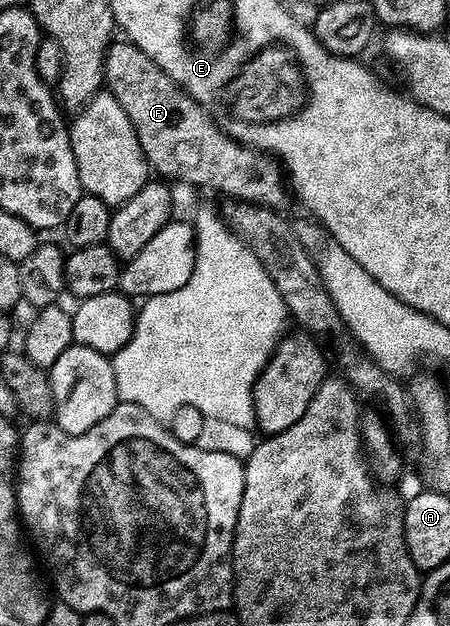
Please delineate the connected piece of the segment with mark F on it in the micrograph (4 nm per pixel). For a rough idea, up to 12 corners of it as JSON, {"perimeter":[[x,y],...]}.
{"perimeter":[[132,41],[104,84],[158,178],[284,210],[282,166],[228,137]]}

